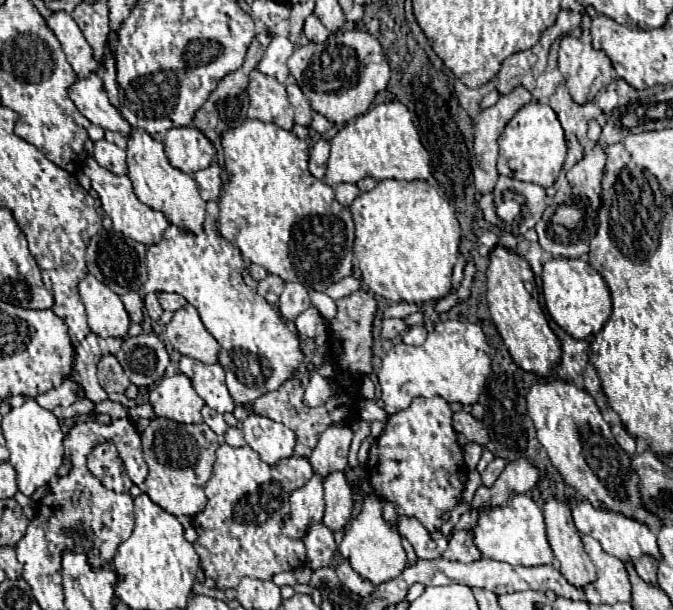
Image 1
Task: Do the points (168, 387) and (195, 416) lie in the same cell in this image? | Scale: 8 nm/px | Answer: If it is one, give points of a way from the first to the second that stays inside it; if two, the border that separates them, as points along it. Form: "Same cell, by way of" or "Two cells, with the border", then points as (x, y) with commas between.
Same cell, by way of (176, 406)

